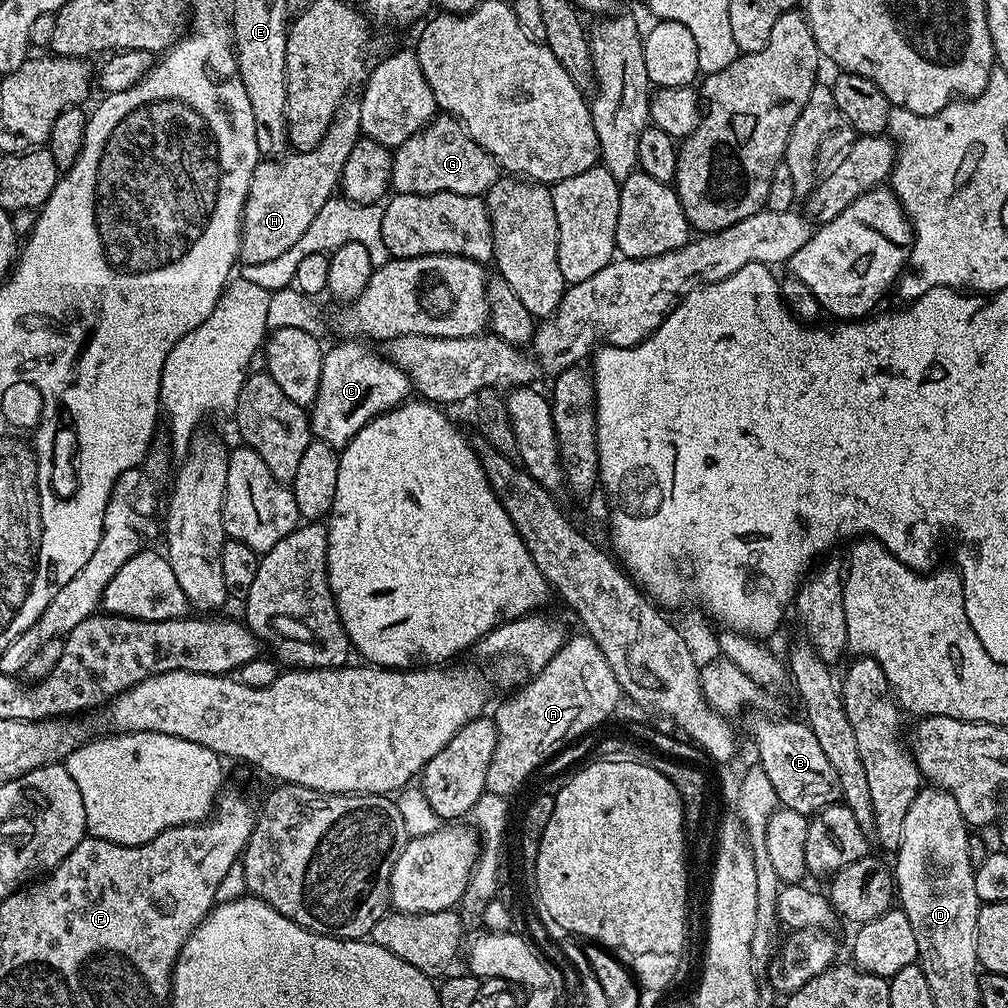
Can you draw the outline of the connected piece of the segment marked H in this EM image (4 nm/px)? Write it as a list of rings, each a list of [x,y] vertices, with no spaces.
[[[349,98],[338,106],[322,142],[318,142],[318,146],[314,146],[314,150],[288,154],[283,158],[261,159],[260,163],[256,165],[256,176],[250,182],[250,190],[244,203],[244,222],[240,226],[239,259],[244,264],[270,262],[270,258],[278,258],[278,254],[290,250],[290,246],[294,246],[294,242],[298,242],[298,238],[302,238],[302,234],[306,234],[306,230],[310,226],[310,222],[314,222],[318,210],[322,210],[322,206],[326,206],[326,202],[333,199],[346,158],[350,158],[350,150],[354,150],[357,140],[361,139],[361,126],[360,101],[356,98]]]

